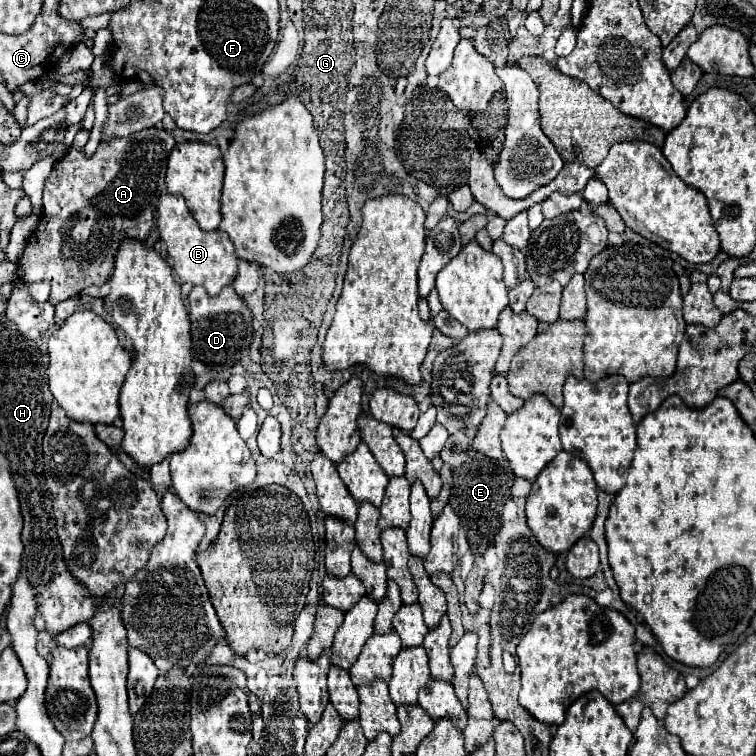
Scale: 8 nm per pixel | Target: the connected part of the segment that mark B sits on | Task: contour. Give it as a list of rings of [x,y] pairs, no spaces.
[[[163,195],[157,203],[157,231],[161,241],[165,243],[169,261],[173,261],[173,269],[181,283],[193,283],[207,289],[207,293],[215,295],[225,285],[231,285],[237,273],[237,257],[233,251],[233,243],[223,231],[203,231],[197,221],[189,213],[185,199],[181,195]]]

